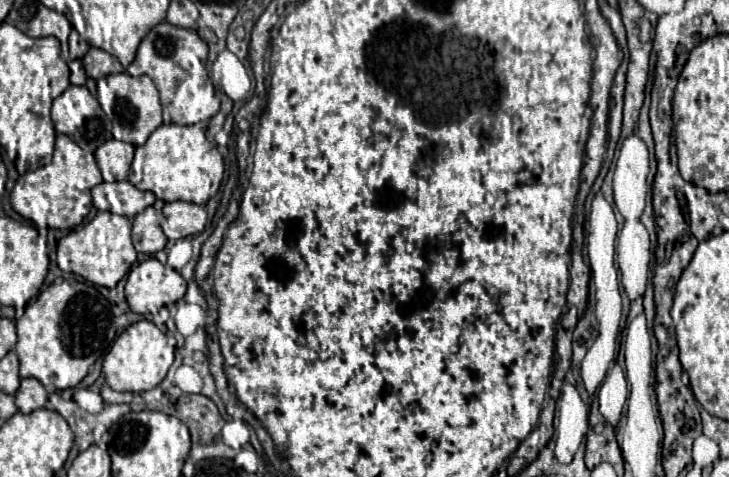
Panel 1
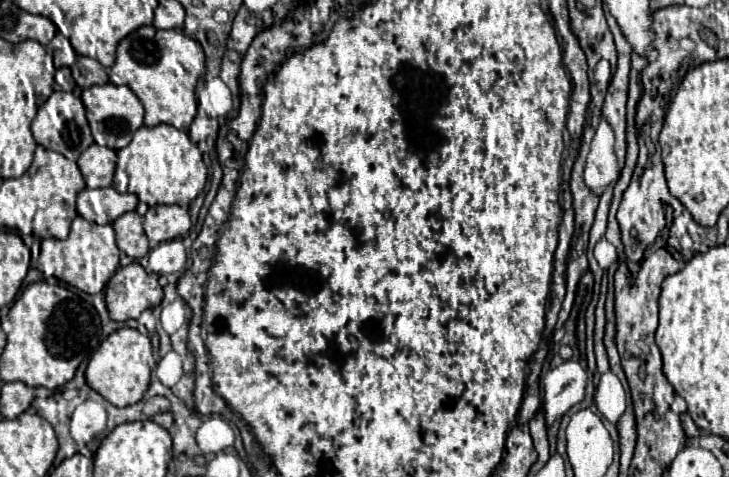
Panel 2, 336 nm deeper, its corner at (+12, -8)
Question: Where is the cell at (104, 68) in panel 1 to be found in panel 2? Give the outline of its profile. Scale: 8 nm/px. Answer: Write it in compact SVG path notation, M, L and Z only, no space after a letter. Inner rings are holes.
M78 57L78 61L72 67L72 77L74 77L76 85L82 89L108 83L106 67L100 65L96 59L90 59L90 57Z

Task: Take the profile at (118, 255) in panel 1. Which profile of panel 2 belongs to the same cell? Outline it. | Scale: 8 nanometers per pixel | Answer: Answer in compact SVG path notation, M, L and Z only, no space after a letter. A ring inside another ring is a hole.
M76 217L72 221L72 229L68 239L44 239L40 247L40 259L38 259L38 271L44 275L52 275L84 293L100 293L112 273L118 267L120 251L116 247L114 229L112 225L96 225L86 221L84 217Z

